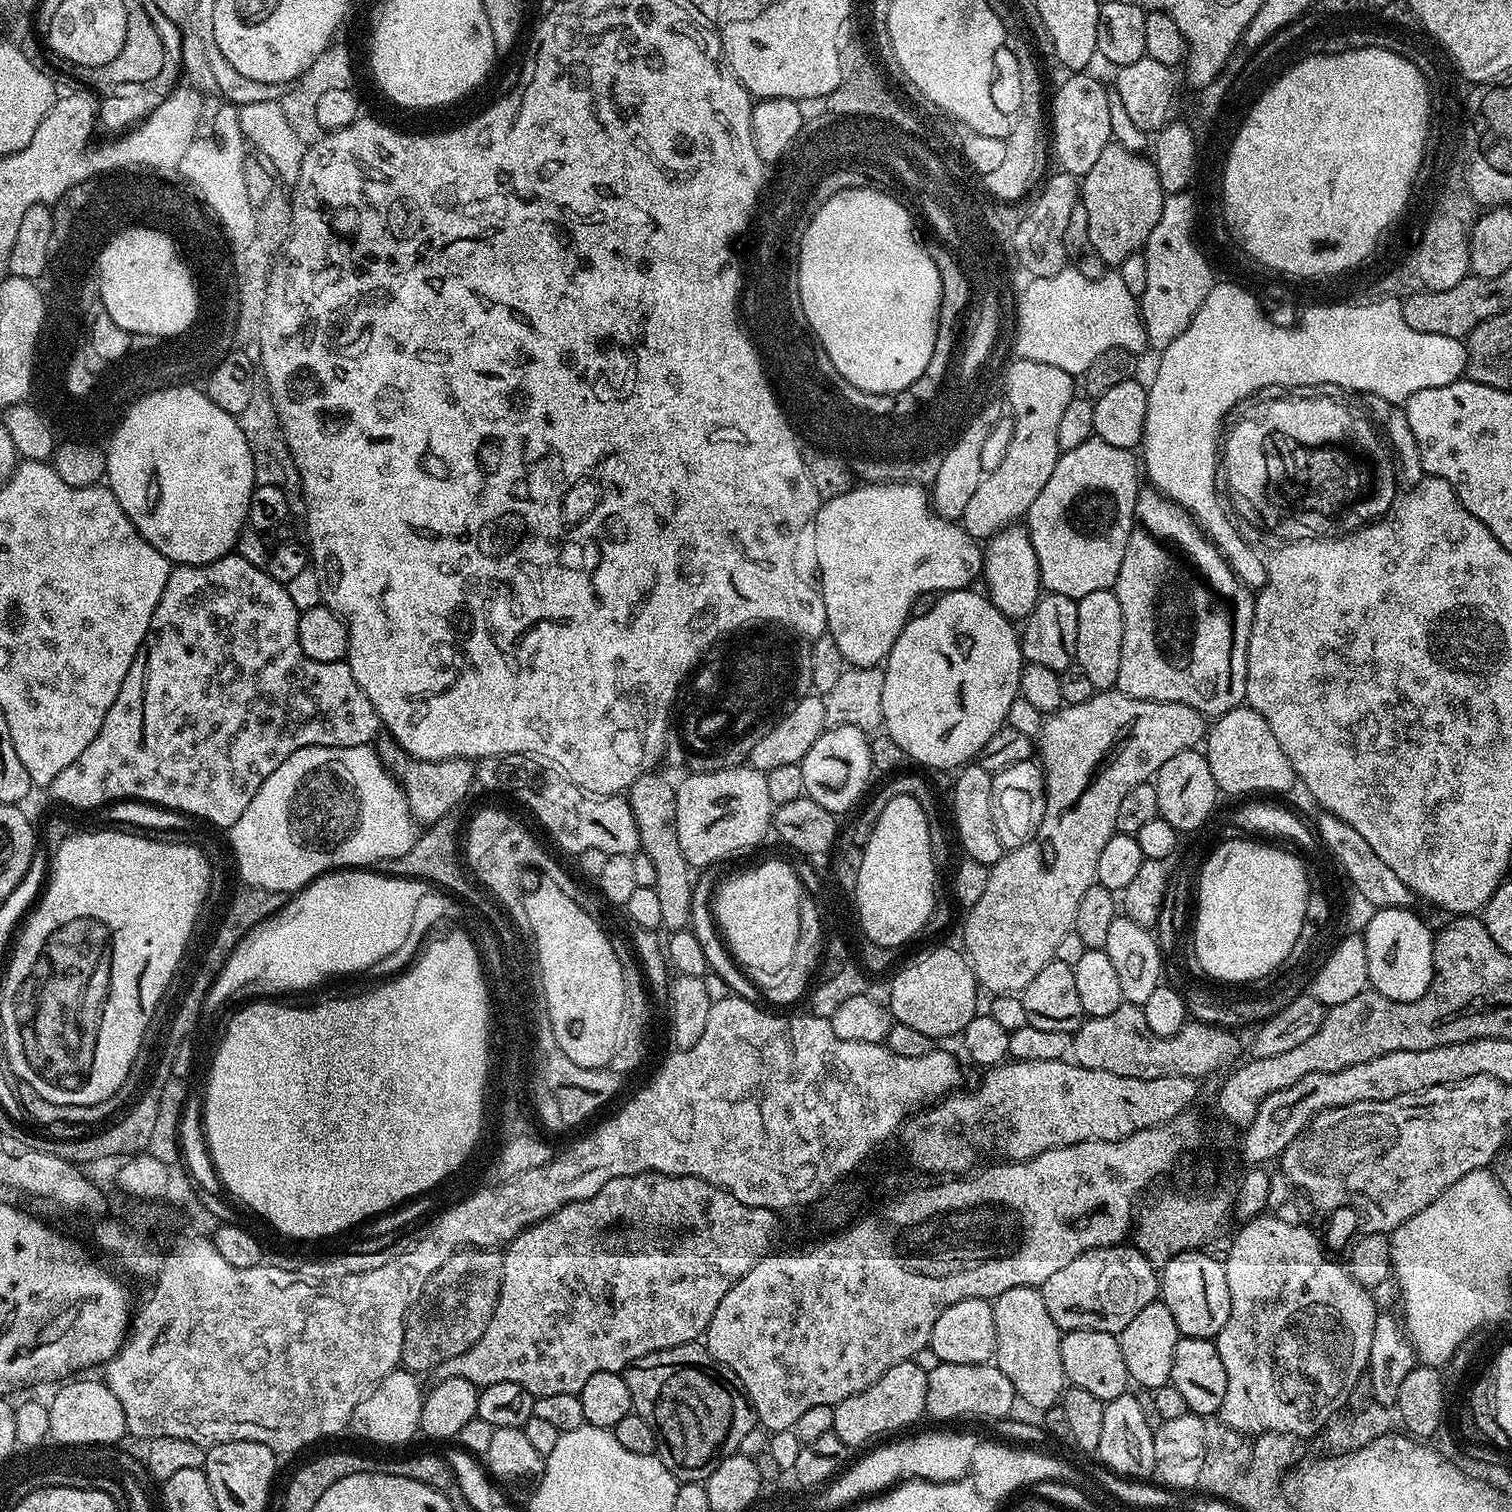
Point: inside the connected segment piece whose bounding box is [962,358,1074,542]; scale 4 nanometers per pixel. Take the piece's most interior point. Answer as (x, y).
(1037, 395)

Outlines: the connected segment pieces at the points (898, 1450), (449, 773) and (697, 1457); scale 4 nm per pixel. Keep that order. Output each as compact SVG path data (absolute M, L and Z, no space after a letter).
M924 1432L921 1436L912 1436L909 1440L900 1440L897 1444L884 1442L873 1447L873 1452L865 1451L860 1461L849 1463L827 1485L824 1500L829 1509L835 1504L852 1506L855 1500L871 1498L901 1482L909 1480L961 1480L972 1467L977 1437L967 1436L964 1432Z
M387 742L378 751L385 768L396 777L404 790L410 814L417 825L427 826L438 822L447 812L459 809L460 799L474 788L474 764L471 760L414 760L399 744Z
M695 1343L651 1352L624 1369L622 1375L630 1386L635 1415L646 1418L656 1432L658 1459L680 1482L704 1482L727 1456L741 1451L740 1443L757 1427L756 1410L744 1392L744 1383L725 1364L719 1364L703 1347Z

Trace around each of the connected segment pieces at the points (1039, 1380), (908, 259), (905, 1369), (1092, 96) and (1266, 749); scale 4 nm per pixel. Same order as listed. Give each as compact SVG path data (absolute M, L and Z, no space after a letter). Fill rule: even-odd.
M1011 1288L995 1297L992 1304L996 1327L994 1363L1010 1378L1017 1397L1032 1408L1043 1410L1057 1407L1064 1395L1066 1381L1060 1353L1060 1327L1050 1318L1046 1302L1042 1302L1036 1288Z
M844 192L844 196L830 197L805 228L797 274L800 310L806 314L813 336L827 344L840 372L853 380L859 390L901 388L919 375L932 348L940 284L936 284L936 268L912 244L908 216L892 200L884 200L884 196L875 196L872 192Z
M914 1360L898 1362L898 1366L890 1366L874 1386L861 1392L855 1392L850 1398L834 1407L834 1422L832 1432L850 1450L863 1449L881 1438L888 1438L891 1432L900 1432L908 1428L919 1416L925 1415L926 1382L928 1374L916 1366ZM879 1436L884 1436L880 1437ZM871 1440L876 1440L872 1441ZM863 1444L868 1444L864 1445Z
M1072 74L1067 78L1068 81L1056 92L1056 97L1052 100L1052 144L1054 149L1054 160L1056 160L1063 171L1069 172L1071 176L1082 178L1098 162L1098 154L1112 140L1112 131L1110 130L1110 106L1108 105L1107 87L1103 88L1098 81L1088 74Z
M1241 706L1230 710L1226 714L1215 717L1216 724L1207 729L1206 732L1206 755L1210 774L1214 774L1214 782L1221 793L1228 796L1244 796L1247 792L1288 792L1292 787L1297 787L1298 781L1296 771L1290 766L1290 758L1278 746L1278 738L1274 738L1274 730L1254 709Z

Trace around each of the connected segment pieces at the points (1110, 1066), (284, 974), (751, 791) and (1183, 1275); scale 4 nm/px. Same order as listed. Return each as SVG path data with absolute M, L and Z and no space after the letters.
M1125 1002L1114 1010L1114 1014L1087 1017L1073 1035L1071 1055L1083 1068L1106 1070L1126 1078L1185 1076L1199 1081L1207 1072L1227 1069L1233 1063L1232 1055L1240 1048L1231 1027L1199 1023L1186 1023L1173 1036L1156 1036L1146 1026L1143 1007Z
M337 870L319 876L307 888L295 893L275 916L246 933L214 977L207 996L212 1004L216 1004L233 988L244 984L244 980L256 980L256 976L276 980L276 984L284 984L284 988L304 988L304 984L316 984L316 980L328 976L328 972L344 972L344 968L372 970L379 960L395 952L397 955L403 949L412 908L416 908L416 896L420 896L424 883L423 880L386 876L372 870Z
M737 766L717 772L697 772L685 777L676 788L676 825L678 846L682 846L682 854L693 869L699 870L715 860L724 860L735 852L744 852L770 832L774 824L774 805L766 791L765 773L751 766Z
M1207 1251L1183 1252L1162 1266L1159 1273L1159 1299L1174 1314L1181 1337L1202 1336L1214 1338L1226 1326L1230 1314L1230 1286L1226 1286L1226 1274L1219 1259L1207 1256Z

